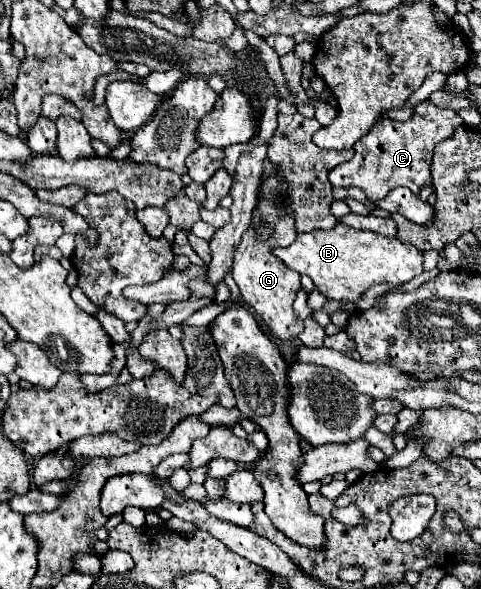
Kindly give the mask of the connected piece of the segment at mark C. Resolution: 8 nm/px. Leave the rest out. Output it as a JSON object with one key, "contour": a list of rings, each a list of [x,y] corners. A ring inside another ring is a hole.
{"contour":[[[422,101],[408,121],[394,121],[390,117],[382,117],[374,123],[374,127],[354,143],[354,157],[346,163],[340,163],[328,173],[332,187],[358,187],[364,191],[370,203],[380,201],[394,187],[408,187],[414,195],[420,193],[420,187],[430,183],[430,159],[434,147],[450,139],[456,127],[462,127],[464,121],[456,111],[446,111],[430,101]]]}

